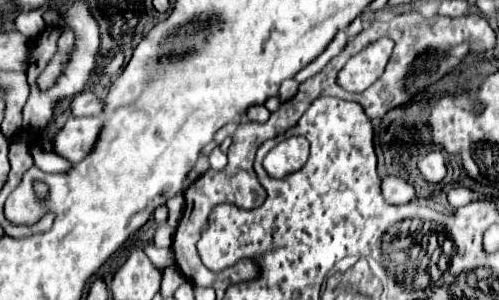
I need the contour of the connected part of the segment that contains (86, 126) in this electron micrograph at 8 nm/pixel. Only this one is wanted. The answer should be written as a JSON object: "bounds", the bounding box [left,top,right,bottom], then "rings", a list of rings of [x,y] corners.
{"bounds":[54,117,100,163],"rings":[[[68,117],[64,127],[54,135],[54,153],[70,163],[82,161],[82,157],[94,147],[100,127],[100,117]]]}

